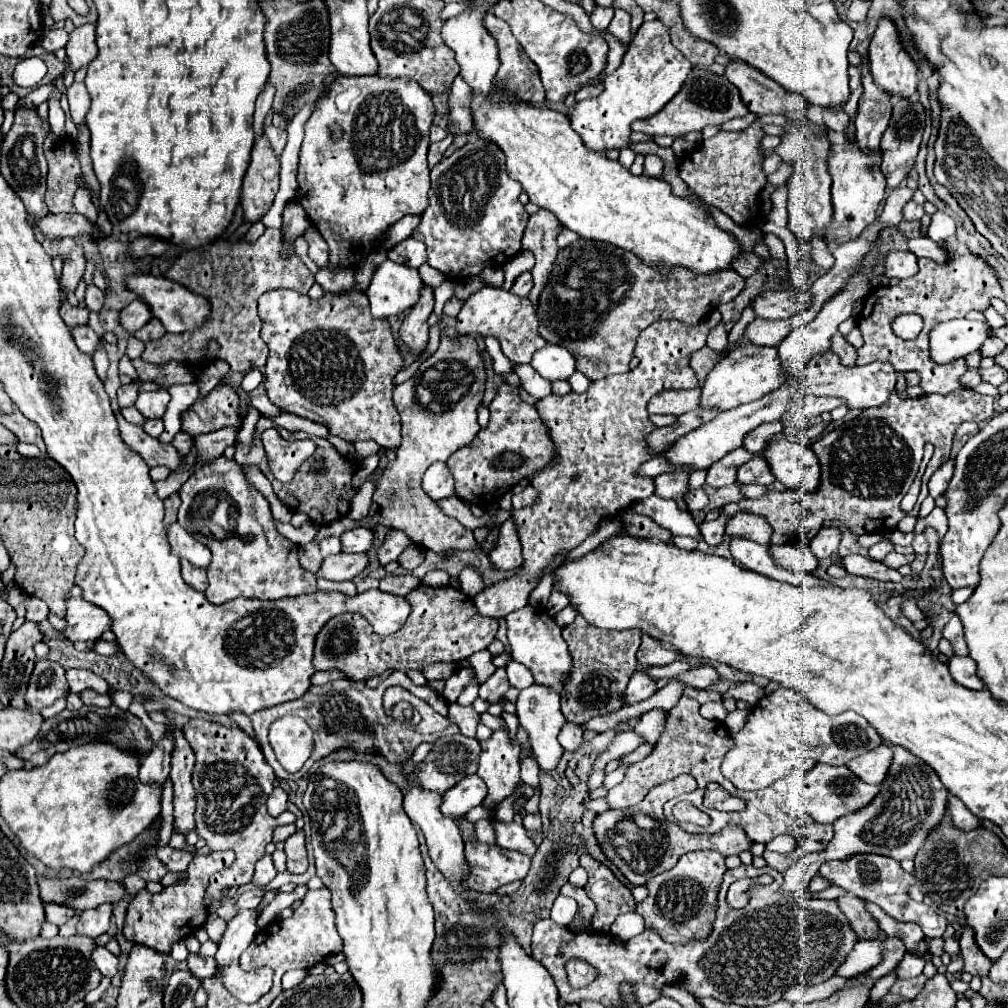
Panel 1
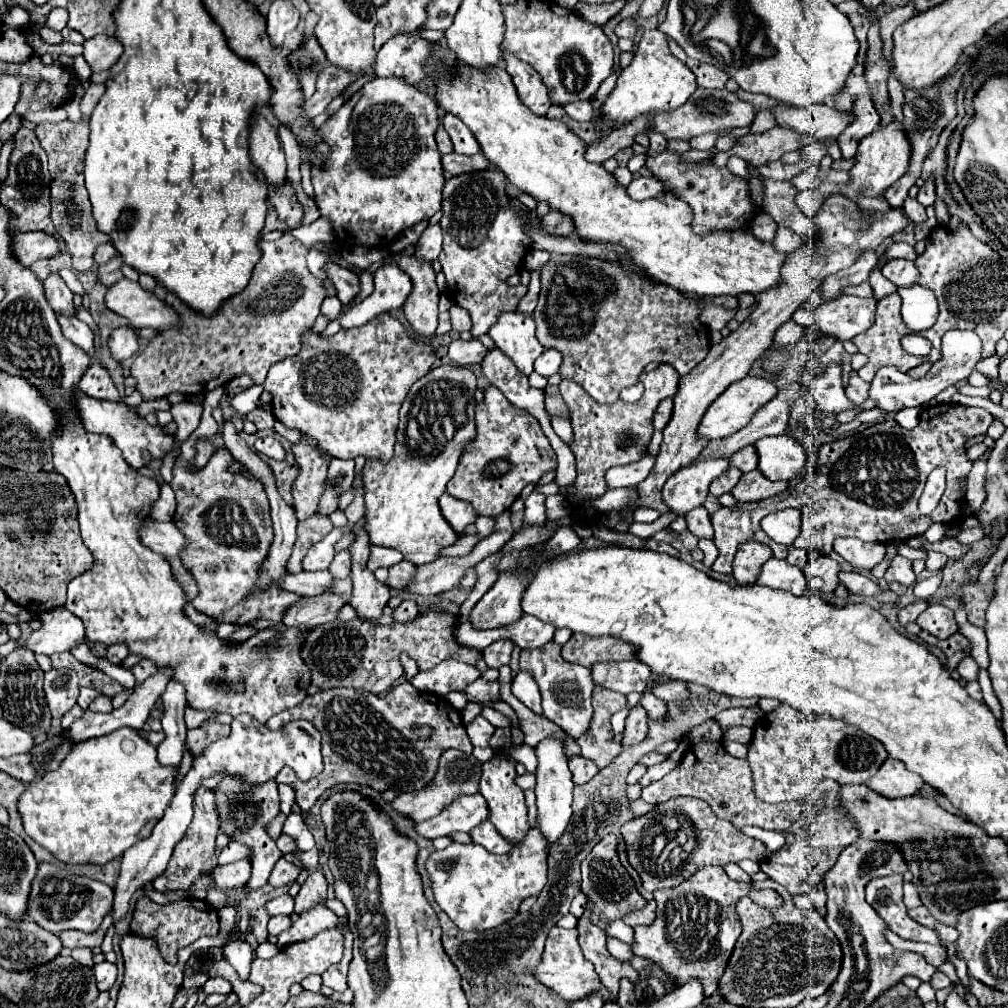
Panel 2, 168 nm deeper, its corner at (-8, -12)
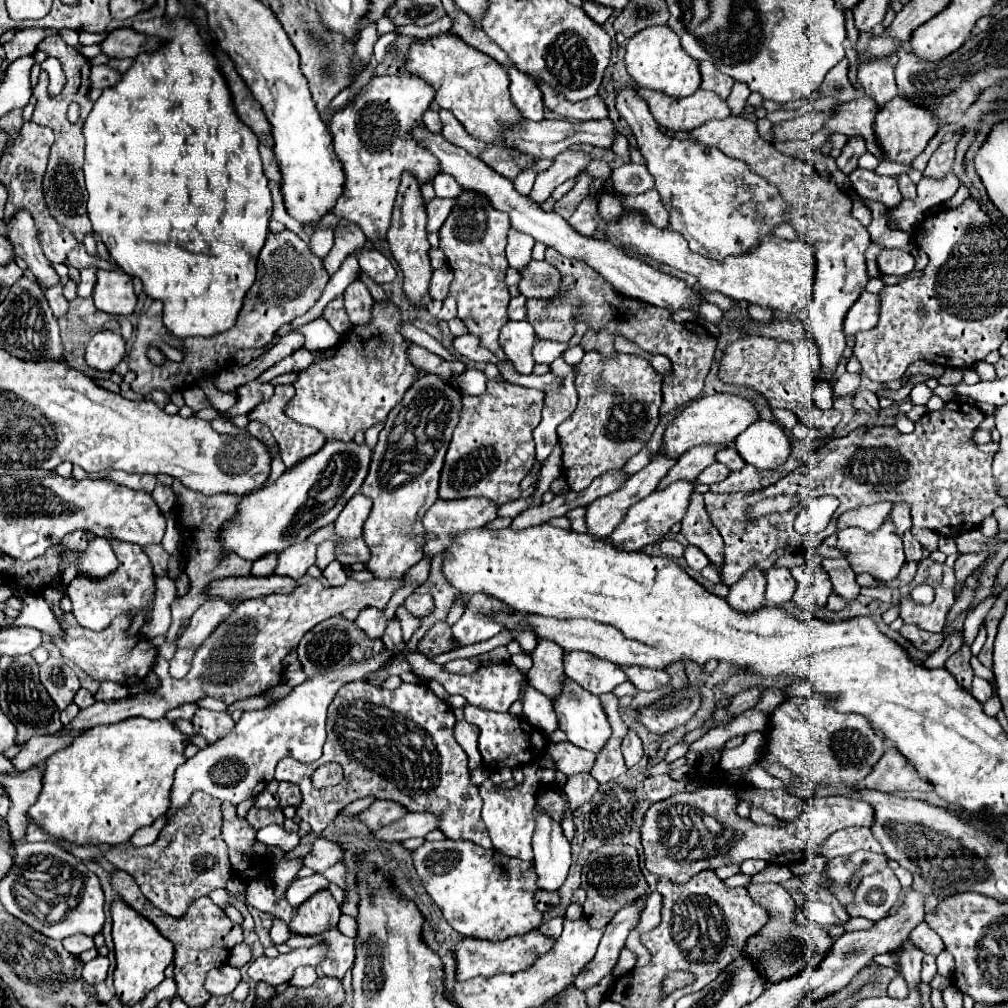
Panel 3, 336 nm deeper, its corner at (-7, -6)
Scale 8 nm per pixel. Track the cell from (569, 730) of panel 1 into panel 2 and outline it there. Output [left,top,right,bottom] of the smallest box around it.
[569,754,599,784]

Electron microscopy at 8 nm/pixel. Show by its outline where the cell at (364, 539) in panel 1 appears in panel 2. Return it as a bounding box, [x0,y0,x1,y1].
[329,550,351,580]

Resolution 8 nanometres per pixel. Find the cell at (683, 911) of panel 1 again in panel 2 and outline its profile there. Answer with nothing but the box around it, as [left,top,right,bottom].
[633,866,749,996]

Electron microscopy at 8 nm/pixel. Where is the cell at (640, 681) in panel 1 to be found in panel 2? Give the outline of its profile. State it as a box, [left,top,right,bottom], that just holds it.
[623,704,647,746]

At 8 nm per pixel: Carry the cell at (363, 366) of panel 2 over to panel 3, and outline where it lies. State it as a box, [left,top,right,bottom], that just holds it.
[284,302,420,440]

